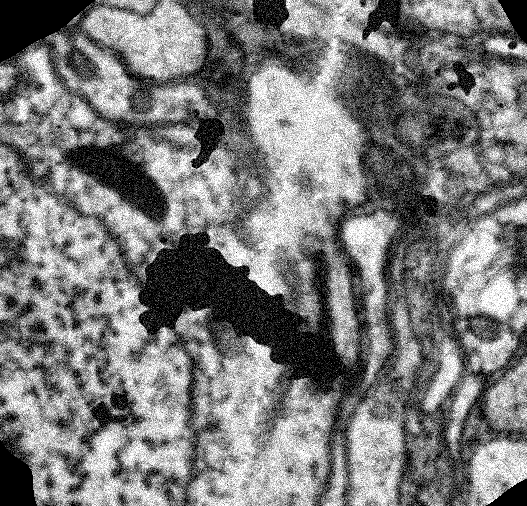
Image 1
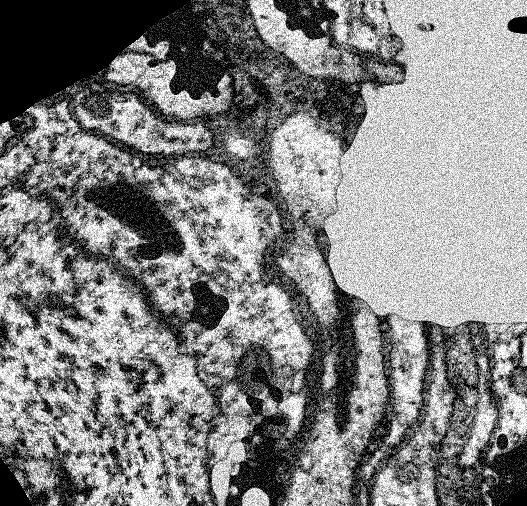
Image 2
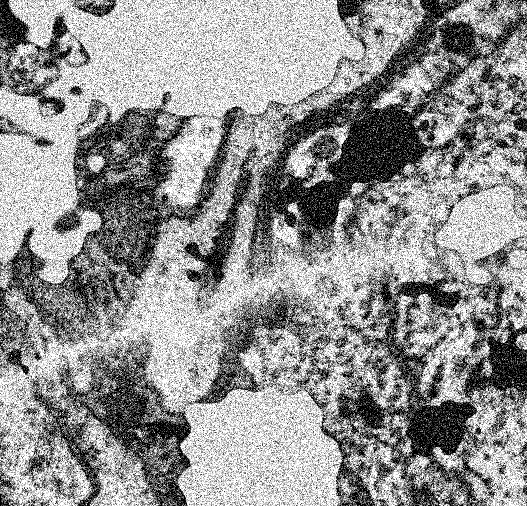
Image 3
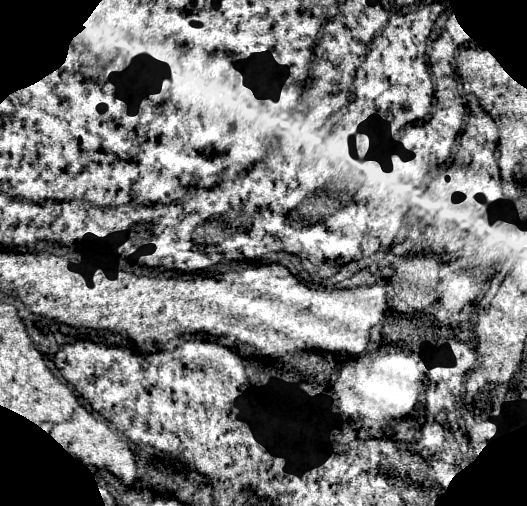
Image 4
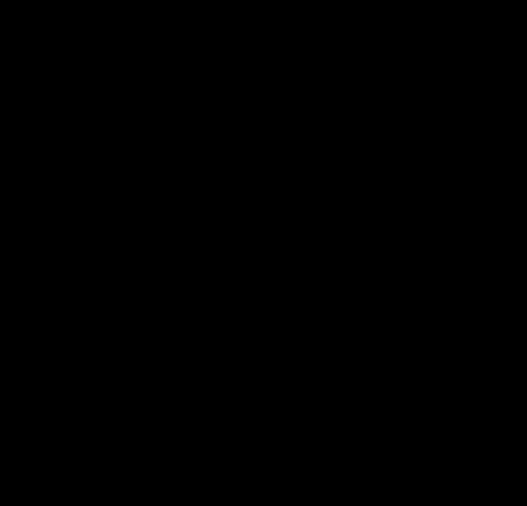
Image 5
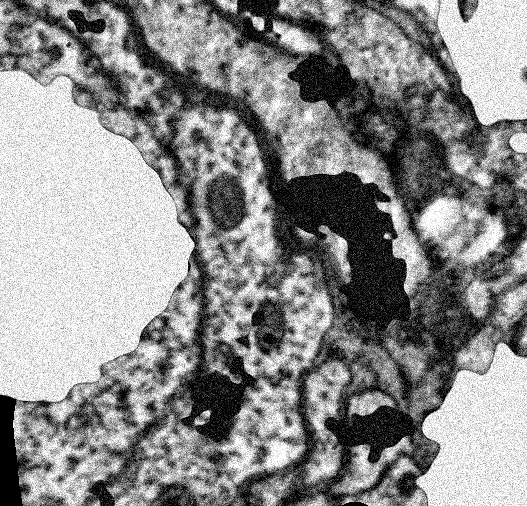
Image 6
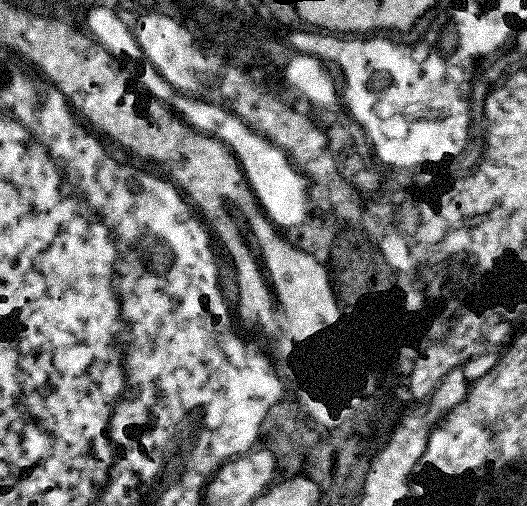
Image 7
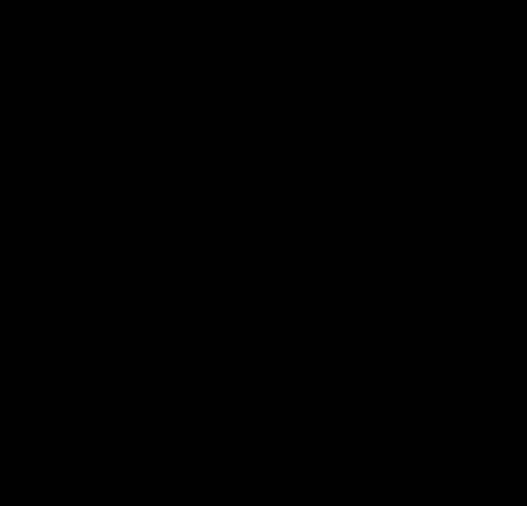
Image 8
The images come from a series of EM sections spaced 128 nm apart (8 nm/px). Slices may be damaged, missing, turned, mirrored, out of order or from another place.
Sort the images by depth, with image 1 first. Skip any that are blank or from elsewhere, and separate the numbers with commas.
1, 2, 3, 7, 6, 4

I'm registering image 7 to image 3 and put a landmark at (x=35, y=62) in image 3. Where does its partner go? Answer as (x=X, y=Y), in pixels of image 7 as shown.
(x=434, y=91)

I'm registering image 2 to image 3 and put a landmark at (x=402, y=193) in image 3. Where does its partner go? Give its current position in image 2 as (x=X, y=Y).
(x=184, y=438)

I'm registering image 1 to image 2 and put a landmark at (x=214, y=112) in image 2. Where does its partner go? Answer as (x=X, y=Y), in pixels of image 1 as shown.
(x=198, y=75)

